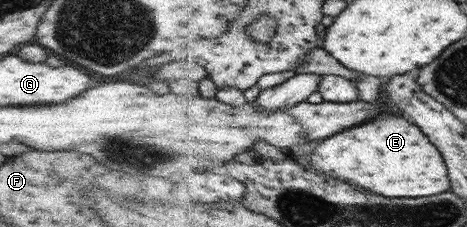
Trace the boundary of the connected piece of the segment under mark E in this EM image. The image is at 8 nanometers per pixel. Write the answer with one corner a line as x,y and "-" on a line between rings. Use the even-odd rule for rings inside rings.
382,114
374,122
324,139
314,154
302,158
302,163
309,171
336,176
385,197
422,198
451,191
447,163
444,164
444,156
438,150
418,124
398,114

